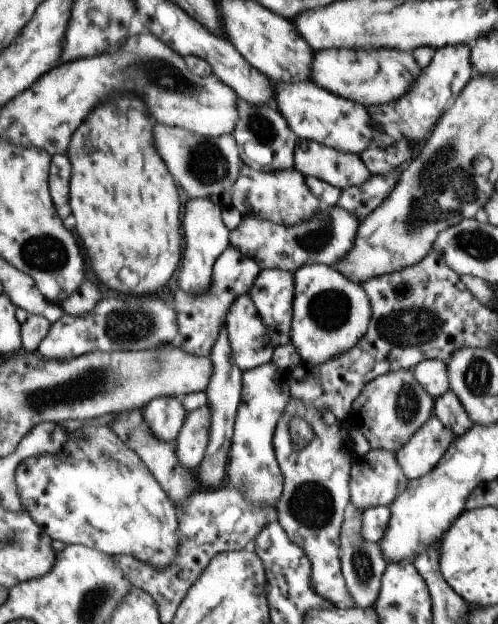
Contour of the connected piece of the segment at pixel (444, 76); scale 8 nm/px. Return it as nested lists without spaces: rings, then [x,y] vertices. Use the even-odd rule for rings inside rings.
[[[459,44],[436,48],[429,64],[421,69],[421,74],[415,78],[415,82],[411,82],[409,90],[401,98],[381,106],[364,106],[371,122],[378,128],[402,135],[405,139],[425,140],[436,120],[442,114],[441,110],[447,99],[459,94],[471,78],[470,47],[467,44]]]

